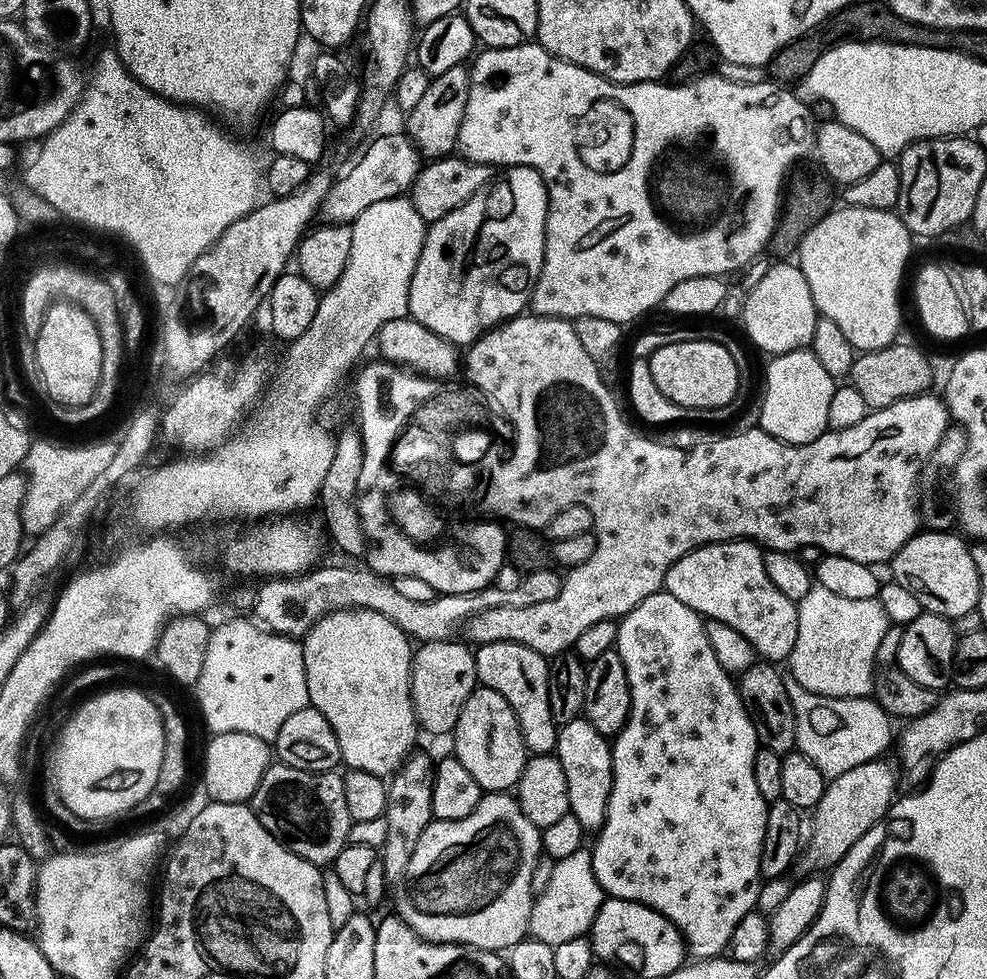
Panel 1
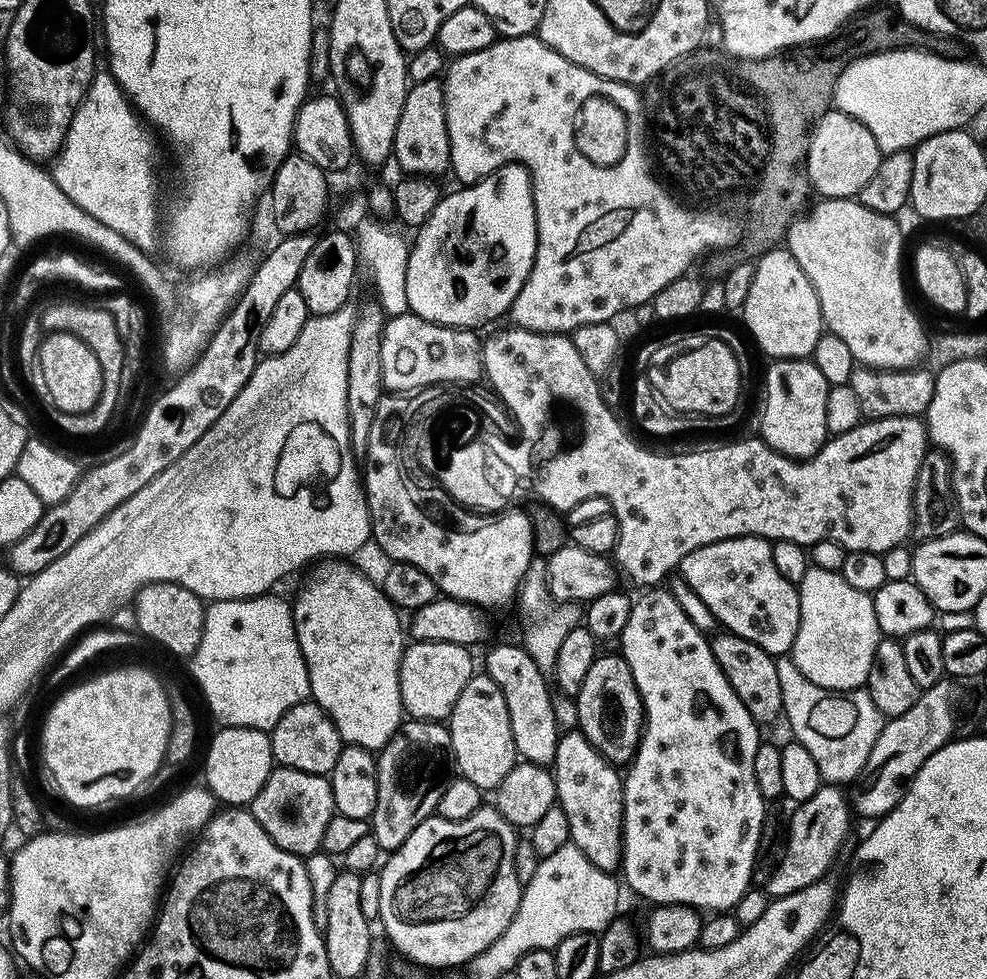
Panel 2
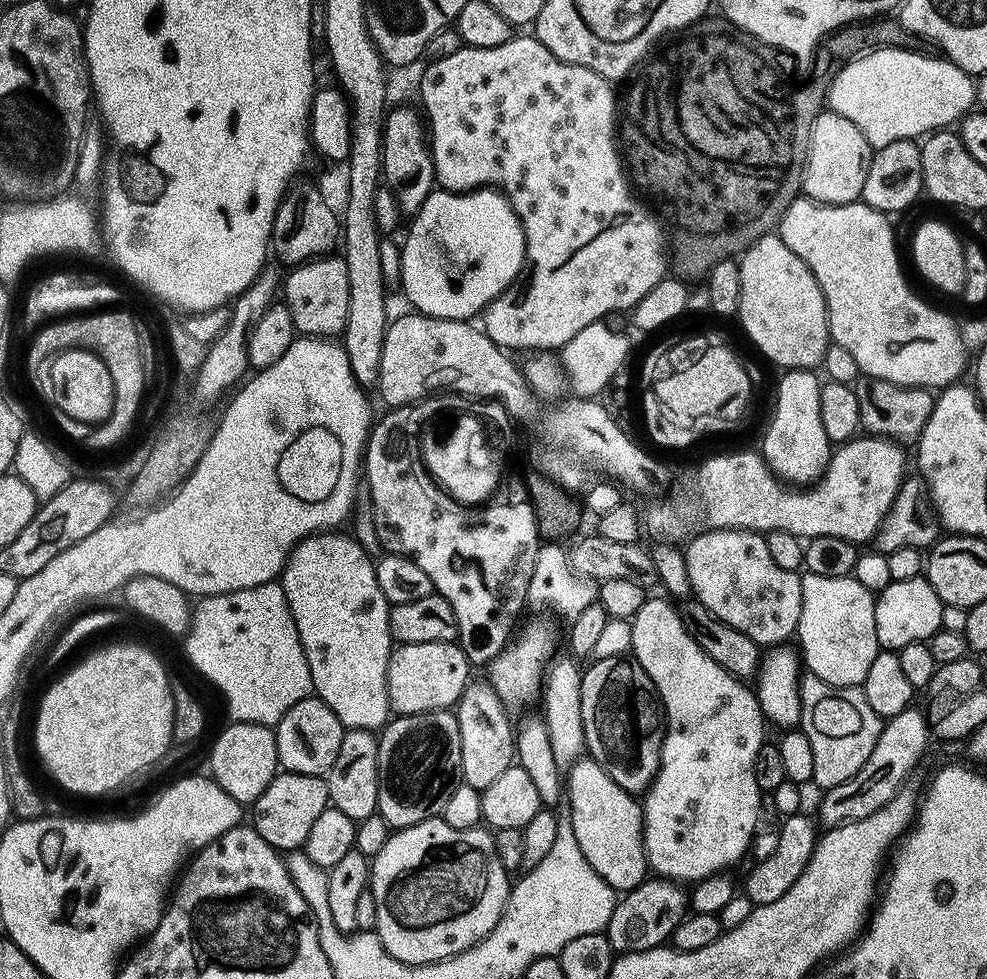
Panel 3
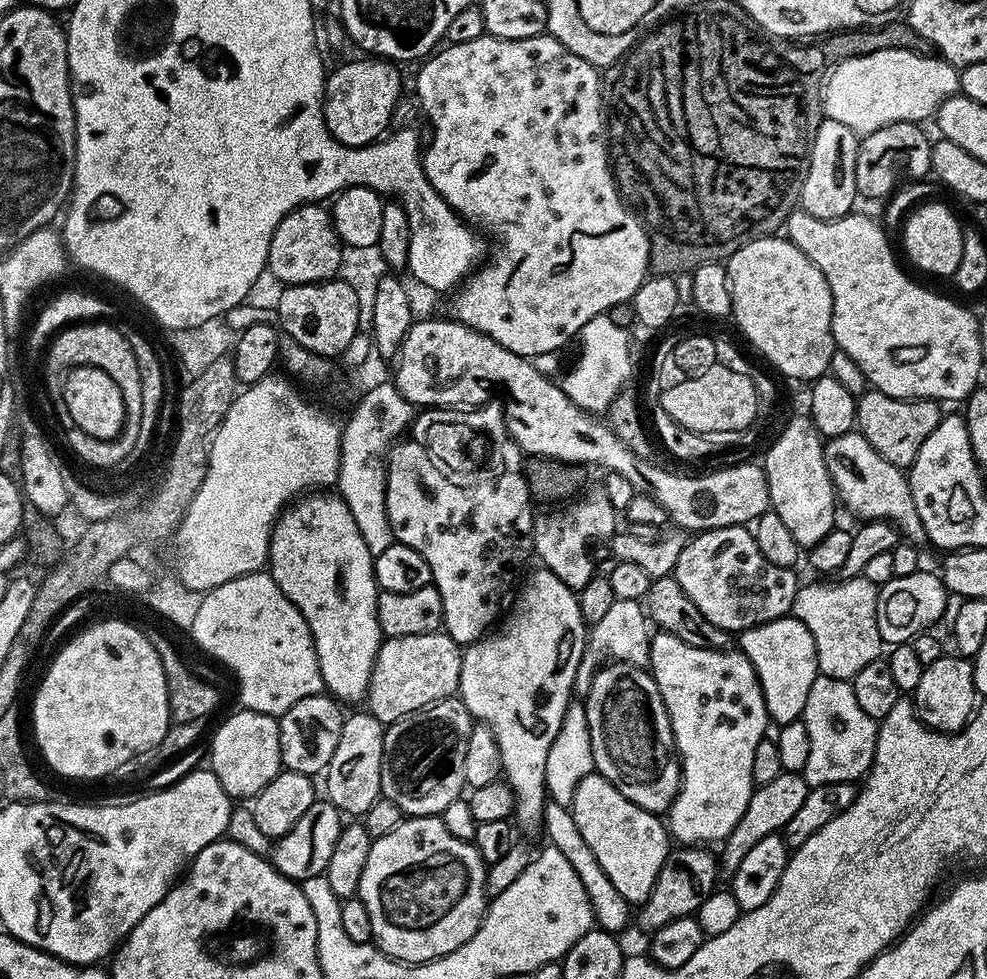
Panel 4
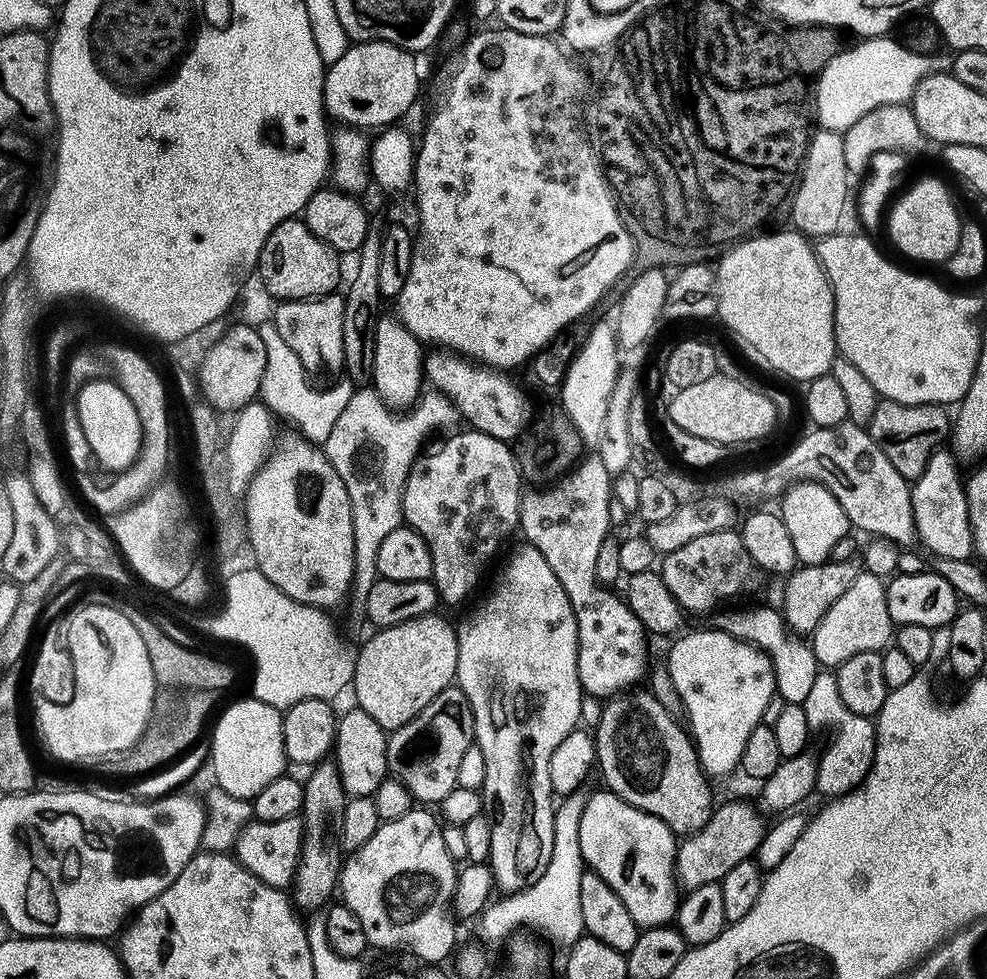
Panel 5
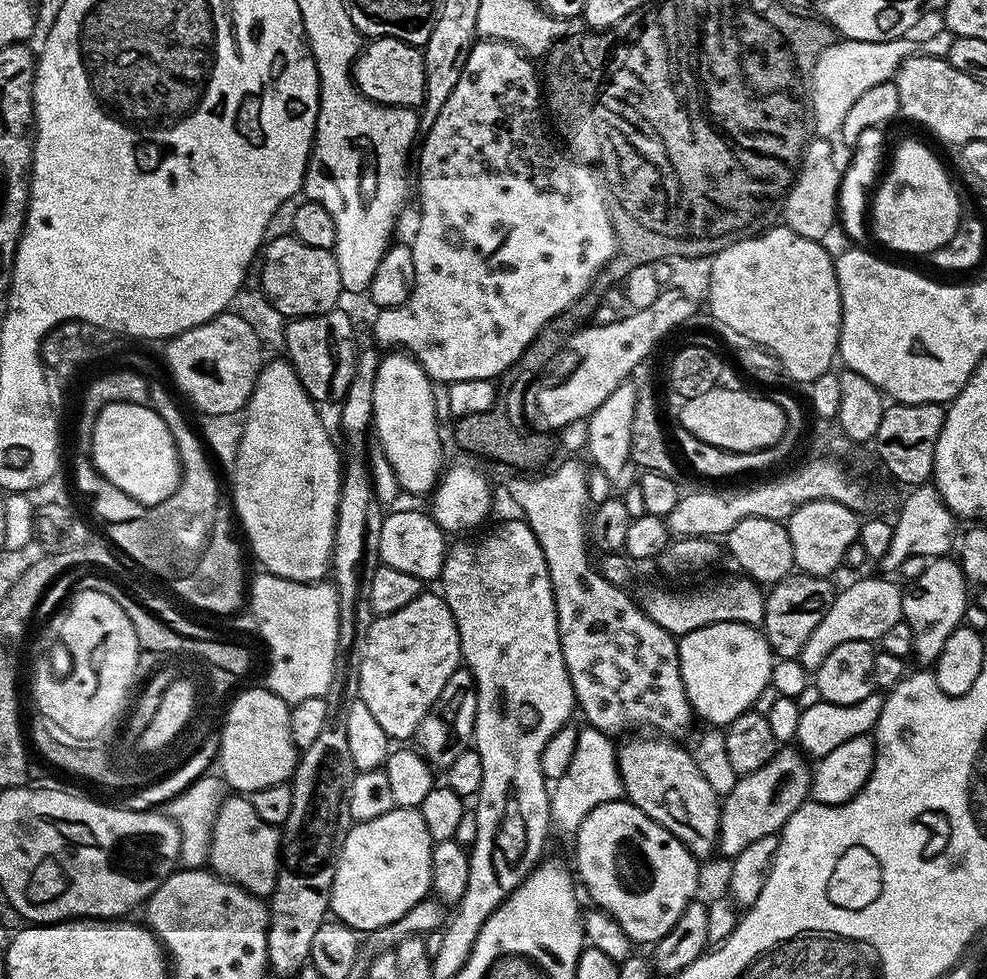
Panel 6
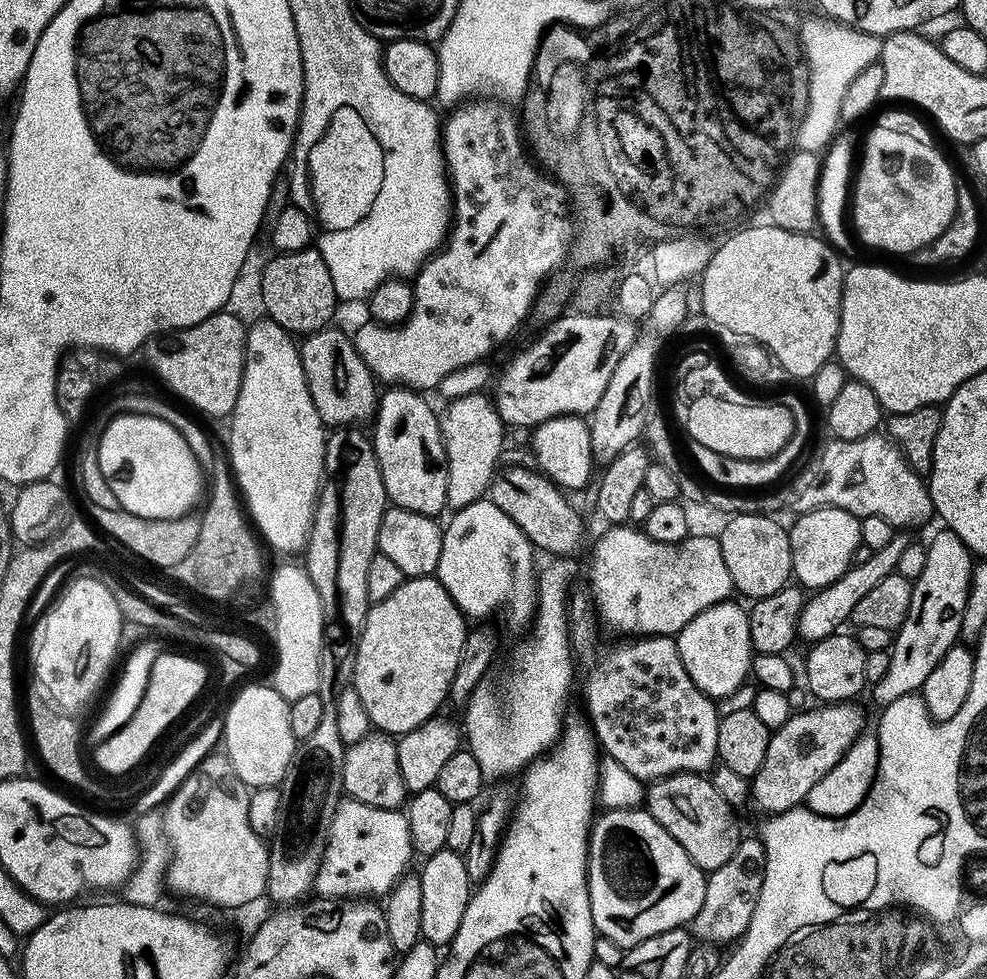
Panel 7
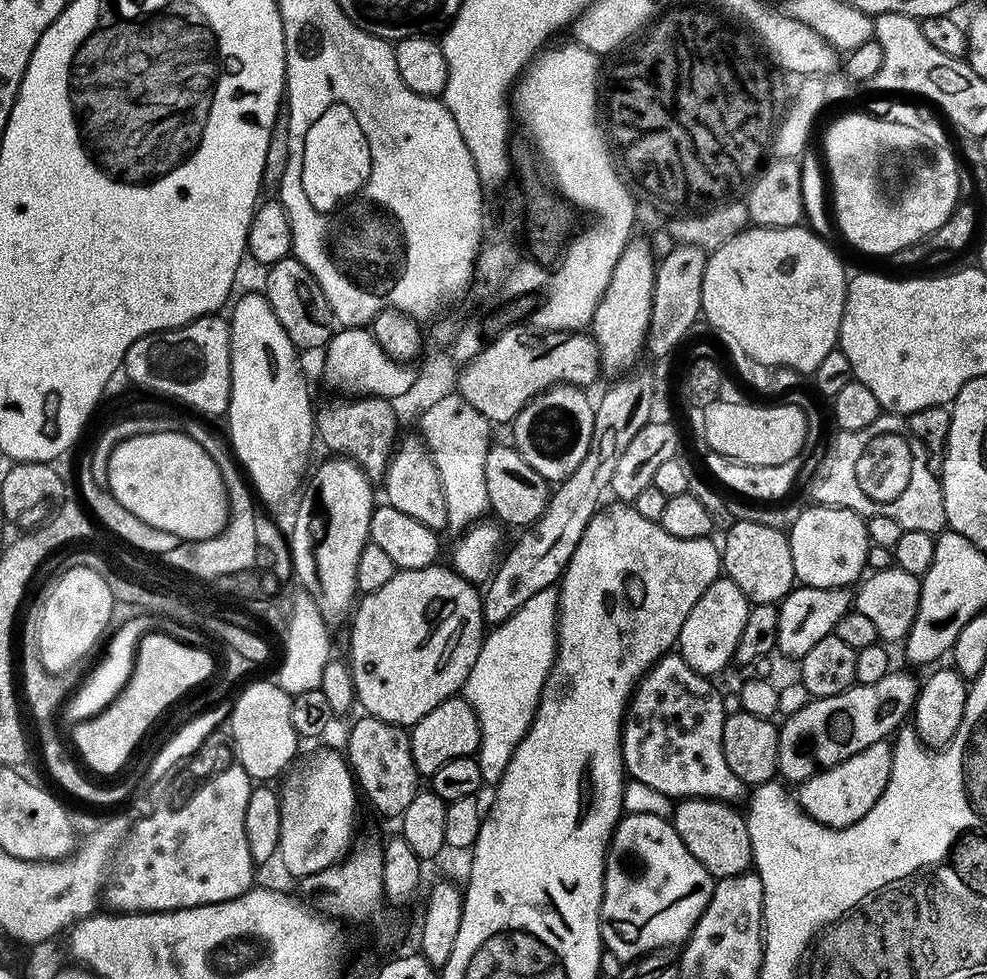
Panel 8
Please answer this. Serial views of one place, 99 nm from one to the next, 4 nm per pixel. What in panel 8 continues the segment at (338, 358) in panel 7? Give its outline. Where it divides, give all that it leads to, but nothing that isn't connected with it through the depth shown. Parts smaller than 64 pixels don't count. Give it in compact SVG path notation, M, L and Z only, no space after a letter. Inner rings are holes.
M361 396L359 398L338 398L333 404L328 404L324 409L317 411L314 416L314 432L320 440L329 448L329 453L337 457L348 457L366 473L373 482L379 481L385 475L388 461L391 459L393 449L398 443L398 423L394 414L391 400L384 400L381 396Z

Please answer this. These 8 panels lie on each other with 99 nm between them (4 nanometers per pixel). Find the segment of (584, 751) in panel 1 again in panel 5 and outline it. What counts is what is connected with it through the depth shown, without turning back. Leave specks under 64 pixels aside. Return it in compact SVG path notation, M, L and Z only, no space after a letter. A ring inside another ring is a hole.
M601 790L586 799L578 838L585 865L626 902L630 918L641 929L673 923L678 907L678 881L674 875L678 840L668 825L657 816L630 806L615 792Z

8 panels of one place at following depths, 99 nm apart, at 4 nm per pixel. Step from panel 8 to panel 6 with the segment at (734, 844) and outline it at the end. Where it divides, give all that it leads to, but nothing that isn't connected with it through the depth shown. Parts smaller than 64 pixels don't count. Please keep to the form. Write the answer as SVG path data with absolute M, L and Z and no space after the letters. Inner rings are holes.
M652 738L656 740L628 740L625 739L624 745L619 745L618 759L621 782L624 783L624 796L629 804L638 806L642 814L646 814L652 820L656 820L674 838L678 838L685 844L692 855L697 858L708 856L713 851L717 851L720 843L720 806L721 797L702 778L702 770L694 762L691 751L687 747L679 748L679 743L673 742L668 738Z

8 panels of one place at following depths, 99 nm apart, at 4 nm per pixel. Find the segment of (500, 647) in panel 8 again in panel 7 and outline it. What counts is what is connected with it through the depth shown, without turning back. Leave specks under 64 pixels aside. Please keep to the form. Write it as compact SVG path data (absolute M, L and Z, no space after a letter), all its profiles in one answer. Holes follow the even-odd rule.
M573 555L553 557L551 563L539 571L534 628L529 638L514 650L503 696L485 680L463 707L462 732L466 748L477 759L485 783L492 784L509 772L521 771L547 753L563 732L563 702L574 678L567 597L578 572L575 560Z

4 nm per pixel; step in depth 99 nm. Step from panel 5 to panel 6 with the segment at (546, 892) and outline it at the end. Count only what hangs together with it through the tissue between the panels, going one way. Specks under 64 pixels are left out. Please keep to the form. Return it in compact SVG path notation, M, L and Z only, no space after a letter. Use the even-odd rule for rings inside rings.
M592 725L579 727L571 762L563 776L553 783L550 792L553 825L570 836L575 835L590 810L623 796L624 783L621 782L618 752L613 739Z

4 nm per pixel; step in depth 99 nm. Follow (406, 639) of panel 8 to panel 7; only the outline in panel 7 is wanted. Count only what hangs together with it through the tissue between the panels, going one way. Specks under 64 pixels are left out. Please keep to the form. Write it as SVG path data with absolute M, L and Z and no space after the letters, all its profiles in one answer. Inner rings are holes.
M435 575L413 576L405 579L404 584L398 586L398 590L394 590L394 594L390 594L390 598L382 598L382 602L373 604L369 608L368 617L360 635L360 641L356 644L356 657L354 658L350 686L354 690L358 690L358 698L362 698L362 706L366 706L366 714L370 718L373 729L379 730L393 738L399 738L405 736L410 730L422 726L422 722L433 719L439 713L436 711L439 710L440 703L445 703L448 700L448 691L454 682L454 674L458 670L458 658L462 658L462 646L466 642L469 631L469 621L464 613L460 611L460 607L454 602L454 598L450 598L450 594L446 594L446 590L442 587L439 580L436 579Z

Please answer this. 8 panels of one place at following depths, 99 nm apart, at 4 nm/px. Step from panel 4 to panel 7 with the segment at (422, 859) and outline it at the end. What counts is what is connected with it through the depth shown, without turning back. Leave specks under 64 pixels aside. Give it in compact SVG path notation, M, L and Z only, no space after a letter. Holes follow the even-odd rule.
M341 799L330 826L328 845L324 847L324 861L316 875L315 891L324 898L387 897L397 880L409 871L412 856L410 826L403 811Z

